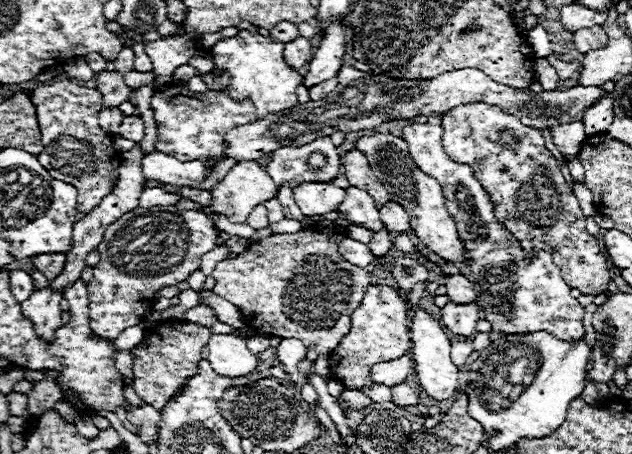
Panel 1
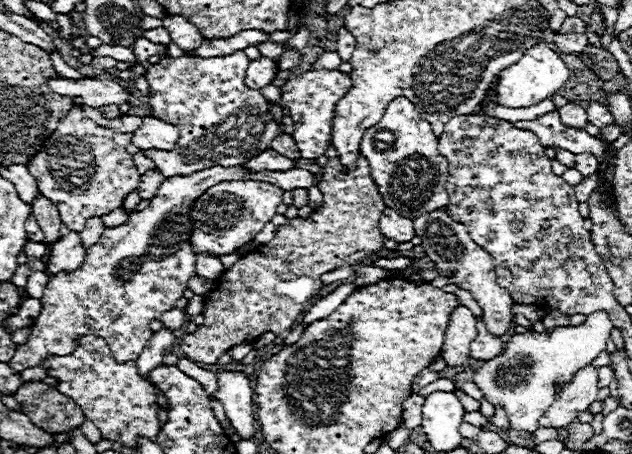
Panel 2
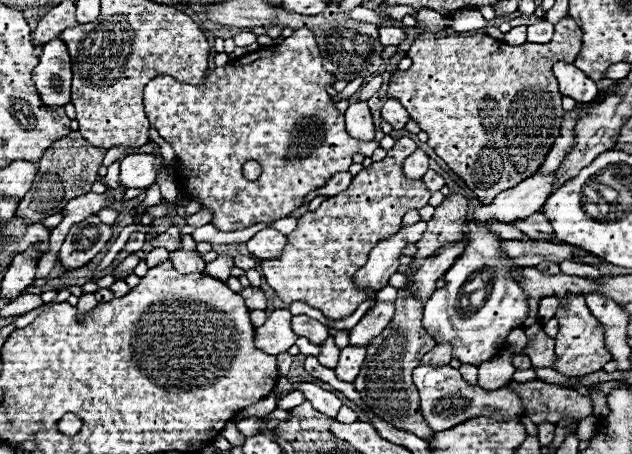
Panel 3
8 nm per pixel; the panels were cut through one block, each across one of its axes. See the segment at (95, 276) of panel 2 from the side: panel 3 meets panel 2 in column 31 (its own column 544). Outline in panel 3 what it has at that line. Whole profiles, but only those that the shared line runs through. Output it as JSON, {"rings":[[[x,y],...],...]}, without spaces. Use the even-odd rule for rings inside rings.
{"rings":[[[538,332],[530,340],[526,348],[526,356],[532,360],[534,368],[552,368],[552,364],[556,362],[554,338],[548,338],[544,332]]]}

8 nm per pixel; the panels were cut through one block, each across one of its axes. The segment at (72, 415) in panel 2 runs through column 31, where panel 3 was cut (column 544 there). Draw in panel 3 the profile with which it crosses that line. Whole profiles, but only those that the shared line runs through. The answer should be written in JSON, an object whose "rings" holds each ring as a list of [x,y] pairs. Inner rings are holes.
{"rings":[[[532,380],[522,384],[508,382],[508,384],[522,396],[526,416],[530,416],[534,424],[540,424],[542,420],[550,420],[556,424],[564,416],[572,416],[576,420],[584,420],[592,416],[594,410],[592,398],[578,394],[572,388],[562,388],[542,380]]]}

